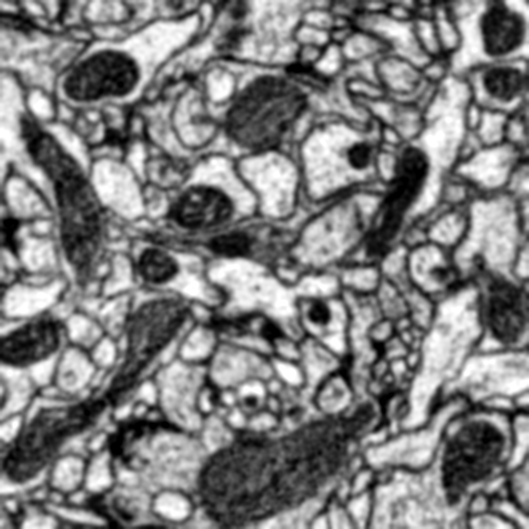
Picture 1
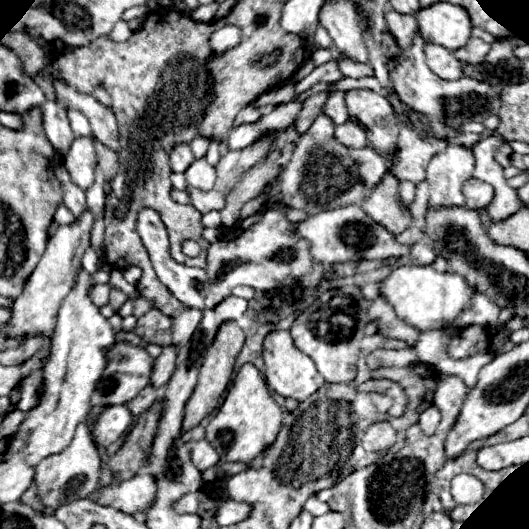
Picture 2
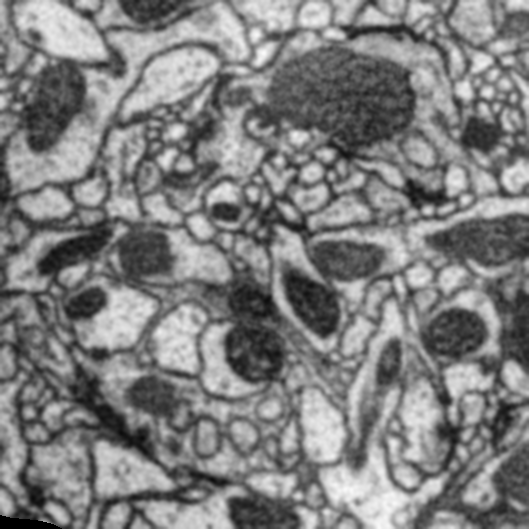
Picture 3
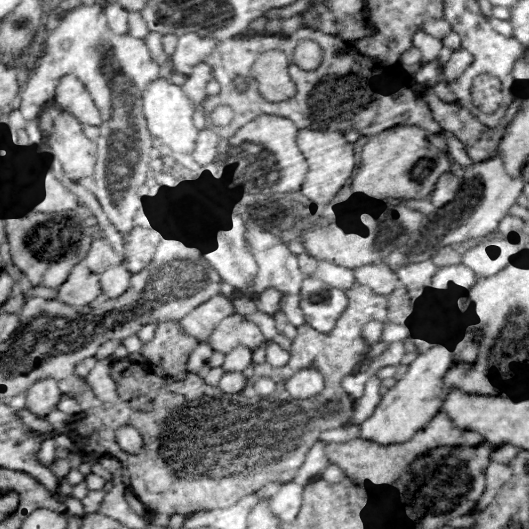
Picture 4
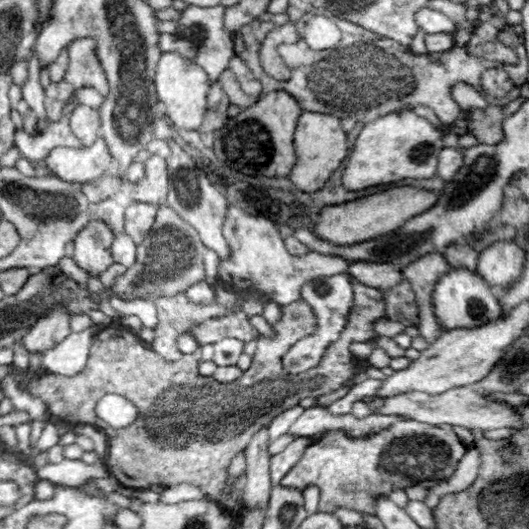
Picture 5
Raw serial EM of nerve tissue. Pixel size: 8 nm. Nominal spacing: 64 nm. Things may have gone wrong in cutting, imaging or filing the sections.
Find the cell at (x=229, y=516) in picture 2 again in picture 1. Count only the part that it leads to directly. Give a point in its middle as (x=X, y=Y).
(x=361, y=87)

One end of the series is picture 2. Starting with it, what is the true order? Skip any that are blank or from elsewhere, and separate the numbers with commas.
2, 5, 1, 4, 3

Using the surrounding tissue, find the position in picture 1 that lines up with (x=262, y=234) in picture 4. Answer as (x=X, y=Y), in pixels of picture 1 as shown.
(x=230, y=259)

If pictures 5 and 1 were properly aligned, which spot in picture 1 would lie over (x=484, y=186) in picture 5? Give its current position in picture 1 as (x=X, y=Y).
(x=420, y=180)

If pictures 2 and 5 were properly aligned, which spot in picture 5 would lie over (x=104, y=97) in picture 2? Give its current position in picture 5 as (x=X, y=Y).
(x=239, y=456)

